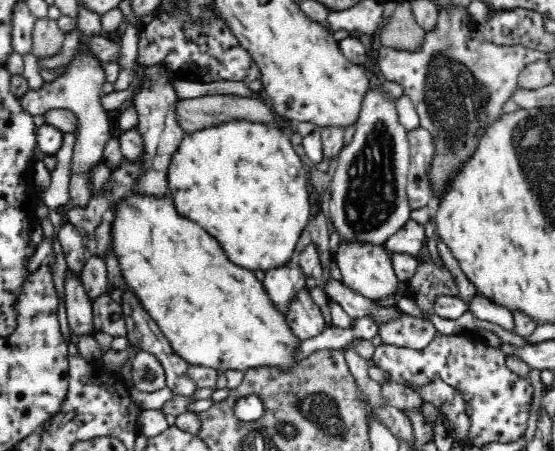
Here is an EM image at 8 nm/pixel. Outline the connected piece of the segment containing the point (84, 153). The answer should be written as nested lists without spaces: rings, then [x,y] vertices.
[[[83,42],[67,71],[51,83],[45,83],[40,90],[31,90],[19,98],[21,107],[32,115],[43,116],[47,110],[65,109],[75,113],[78,128],[72,154],[69,193],[75,208],[85,208],[93,198],[90,187],[90,168],[102,160],[103,149],[115,131],[114,120],[101,106],[102,87],[106,82],[103,64],[89,55],[88,44]]]

